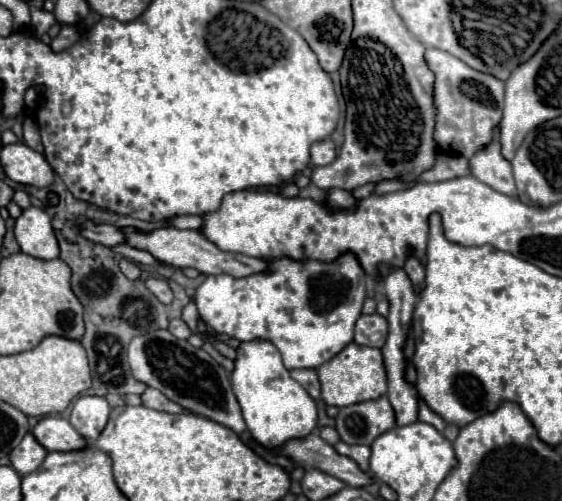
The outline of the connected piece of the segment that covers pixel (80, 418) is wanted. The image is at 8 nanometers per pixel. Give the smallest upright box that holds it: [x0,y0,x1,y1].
[71,397,111,441]

